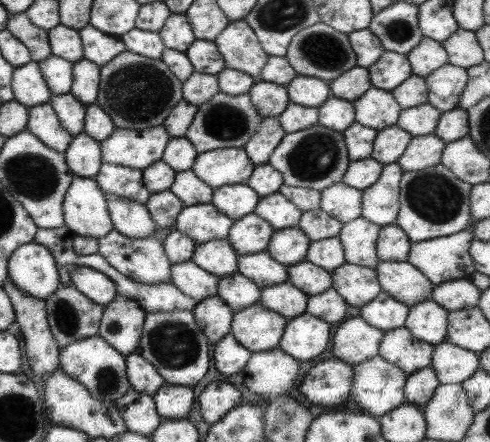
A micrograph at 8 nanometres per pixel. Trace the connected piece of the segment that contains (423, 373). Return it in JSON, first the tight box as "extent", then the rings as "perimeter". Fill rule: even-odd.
{"extent":[402,366,440,408],"perimeter":[[[430,366],[416,370],[405,380],[402,389],[405,397],[404,402],[421,408],[432,397],[437,386],[440,386],[440,383]]]}

